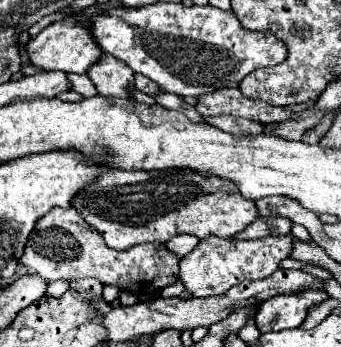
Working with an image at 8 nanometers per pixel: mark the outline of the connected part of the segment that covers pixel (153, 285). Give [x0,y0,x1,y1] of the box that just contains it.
[20,208,180,296]

